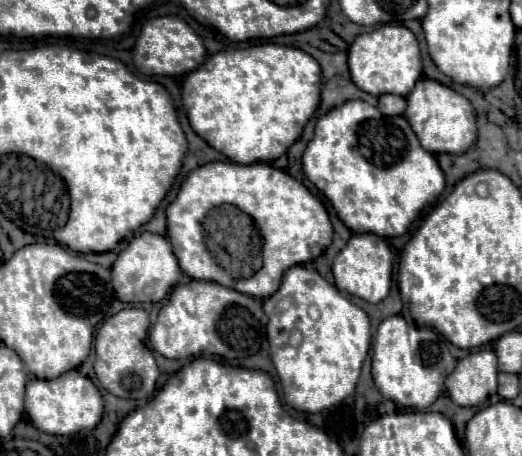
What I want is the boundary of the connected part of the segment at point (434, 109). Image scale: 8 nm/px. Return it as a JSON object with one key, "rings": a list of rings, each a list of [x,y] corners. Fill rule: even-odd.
{"rings":[[[421,78],[415,84],[415,92],[411,90],[411,94],[407,96],[405,116],[411,128],[415,130],[421,146],[433,154],[441,154],[441,152],[463,154],[477,140],[477,126],[475,126],[477,118],[471,102],[465,96],[451,90],[449,86],[439,84],[431,78]]]}

